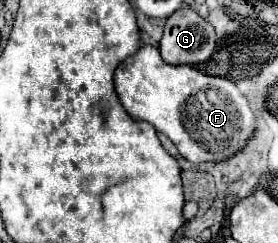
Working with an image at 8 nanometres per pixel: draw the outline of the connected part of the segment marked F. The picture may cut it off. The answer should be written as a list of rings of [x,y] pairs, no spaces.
[[[141,46],[135,56],[129,56],[123,66],[115,72],[115,90],[119,94],[119,100],[127,114],[135,120],[145,120],[149,124],[165,124],[165,128],[175,130],[177,126],[183,126],[191,122],[191,154],[203,154],[203,162],[225,162],[237,152],[241,152],[249,138],[257,130],[255,114],[251,112],[251,106],[247,98],[239,92],[235,82],[227,78],[215,78],[207,76],[191,66],[171,66],[163,62],[159,50],[155,46]]]

